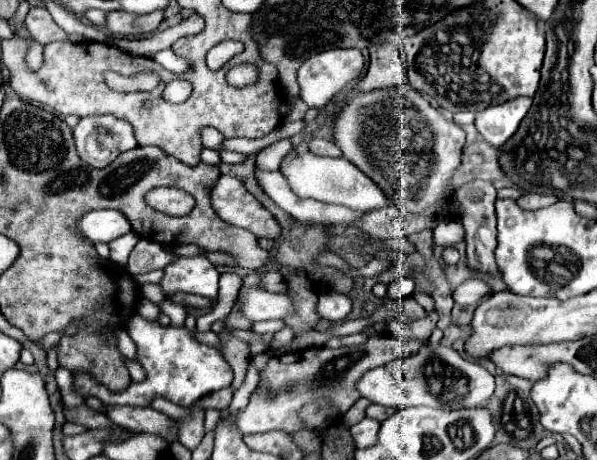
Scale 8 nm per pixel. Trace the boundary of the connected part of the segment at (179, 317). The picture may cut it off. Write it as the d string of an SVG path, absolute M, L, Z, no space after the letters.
M163 301L161 303L161 311L171 319L171 327L183 327L185 325L185 317L187 317L187 311L179 305L173 305L171 301Z

